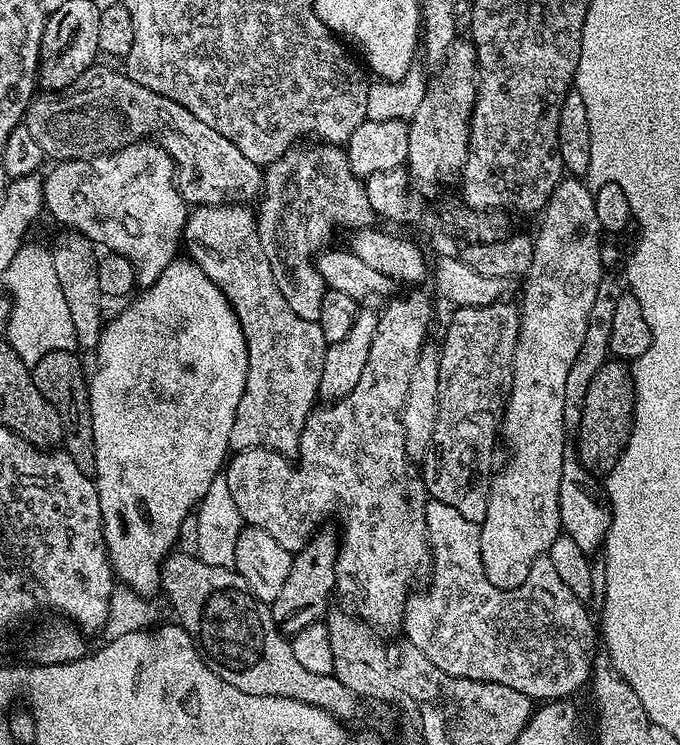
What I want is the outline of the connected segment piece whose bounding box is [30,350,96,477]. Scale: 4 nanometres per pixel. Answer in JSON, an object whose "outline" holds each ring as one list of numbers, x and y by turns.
{"outline":[[54,350,46,354,36,364,31,365,32,381,34,386,58,410,58,414,64,423,63,447,68,456,82,470,82,474,95,477,96,474,96,455,92,445,92,411,88,401,89,377,84,376,84,368,80,365,80,360,76,357,75,351]]}

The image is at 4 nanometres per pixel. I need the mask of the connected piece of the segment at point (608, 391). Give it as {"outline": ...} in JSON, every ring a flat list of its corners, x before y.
{"outline":[[616,358,609,359,607,364,600,367,598,374,594,374,584,399,578,429,580,435,578,458,586,466,586,470,606,474,616,465,632,433,632,415,635,409,636,391,632,388,629,365]]}

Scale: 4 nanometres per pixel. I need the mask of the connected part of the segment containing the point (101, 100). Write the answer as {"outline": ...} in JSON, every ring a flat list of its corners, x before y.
{"outline":[[93,66,87,68,78,77,72,85,65,88,63,92,55,94,40,94,33,99,28,106,28,111,24,113,22,124,29,128,31,137,34,142,42,148,45,157,51,158,53,161,63,162,65,160,82,160,85,159,86,152,84,152,84,144,101,144,102,147,108,148,104,150,119,150,125,144,135,144,143,141,145,138,155,138,160,147,166,150,166,154,172,159,172,164,176,168,175,185,176,189,180,191,180,196,184,203,189,206,199,206,202,204,227,204,229,202,252,202,252,199,261,195,264,186,264,173,261,165,250,162,250,158,246,158,246,154,242,154,242,150,238,150,238,146,234,146,234,142,230,142,226,138,222,138,222,134,218,134,218,130,214,130,214,126,206,126,206,122,202,122,202,118,194,118,194,114,190,114,190,110,186,110,186,106,182,106,178,102,174,102,170,98,166,98,162,94,154,94,154,90,146,90,146,86,138,86,138,82,134,82,123,71,115,72,112,68,100,68,101,66]]}

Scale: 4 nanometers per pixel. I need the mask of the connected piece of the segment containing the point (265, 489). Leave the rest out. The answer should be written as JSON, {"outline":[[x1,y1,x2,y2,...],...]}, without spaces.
{"outline":[[420,290,409,291,412,292,409,296,397,295,383,305,378,334,374,334,374,346,370,346,370,358,366,362,366,370,362,370,362,378,358,378,358,386,354,386,344,400,313,407,300,435,296,468,289,457,265,448,255,448,235,453,227,461,223,473,230,486,230,498,234,498,234,506,238,506,240,511,241,521,266,530,266,534,270,534,270,538,274,538,274,542,287,552,301,552,317,535,321,527,319,524,337,516,344,533,341,531,338,536,340,552,336,555,335,591,348,599,347,607,359,619,384,634,395,628,397,631,403,625,404,608,413,591,412,583,423,568,425,571,430,560,426,526,426,506,430,499,428,487,424,484,423,475,412,469,415,467,406,454,404,433,406,390,414,375,414,366,418,366,418,354,429,339,428,323,432,320,427,294,416,291]]}

